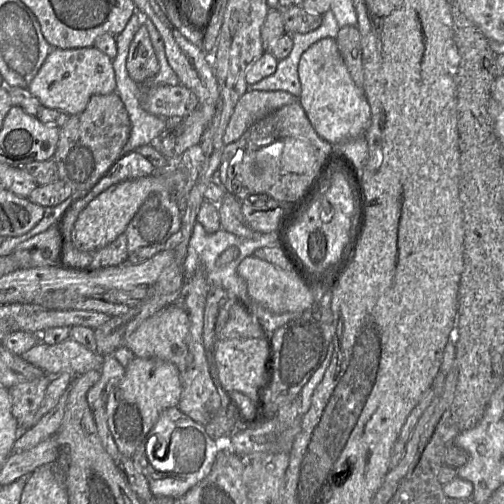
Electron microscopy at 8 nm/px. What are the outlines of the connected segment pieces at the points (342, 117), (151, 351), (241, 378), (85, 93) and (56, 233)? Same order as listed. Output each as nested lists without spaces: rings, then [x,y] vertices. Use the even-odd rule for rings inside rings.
[[[323,38],[311,45],[301,56],[298,75],[301,83],[299,103],[322,139],[339,144],[365,135],[371,123],[370,105],[364,88],[359,88],[351,78],[335,39]]]
[[[172,303],[146,318],[127,337],[123,346],[130,349],[137,357],[159,358],[171,362],[176,365],[180,374],[182,374],[191,363],[188,346],[189,329],[190,320],[187,311],[181,303]]]
[[[268,337],[218,340],[214,347],[217,375],[223,389],[247,422],[264,420],[261,393],[269,381],[271,347]]]
[[[92,46],[53,49],[27,89],[39,99],[43,107],[60,110],[72,116],[81,113],[92,96],[113,93],[115,88],[112,60]]]
[[[58,224],[20,243],[12,255],[22,268],[58,265],[61,263],[63,237]]]

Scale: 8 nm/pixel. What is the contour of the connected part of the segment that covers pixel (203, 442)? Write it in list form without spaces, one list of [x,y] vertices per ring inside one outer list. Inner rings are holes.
[[[175,406],[159,415],[132,459],[146,477],[153,496],[176,498],[183,496],[207,477],[220,451],[205,427]]]

